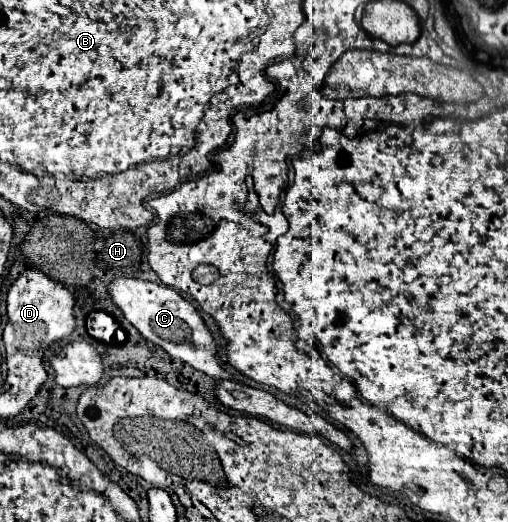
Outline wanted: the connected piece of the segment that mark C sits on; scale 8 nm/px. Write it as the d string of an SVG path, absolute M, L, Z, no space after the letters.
M121 275L121 277L111 279L111 283L107 285L107 291L109 291L113 303L121 309L123 317L147 341L163 347L171 357L181 359L183 363L189 363L191 367L195 367L201 373L207 373L213 379L233 379L219 365L215 343L213 343L211 333L209 333L207 325L203 323L201 315L175 289L161 285L161 283L151 283L151 281L143 281L137 277Z

